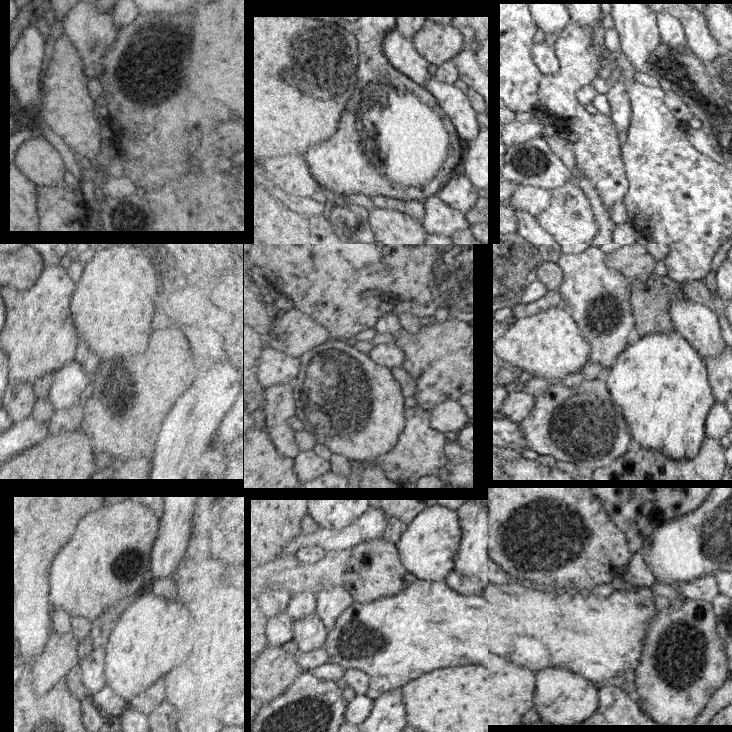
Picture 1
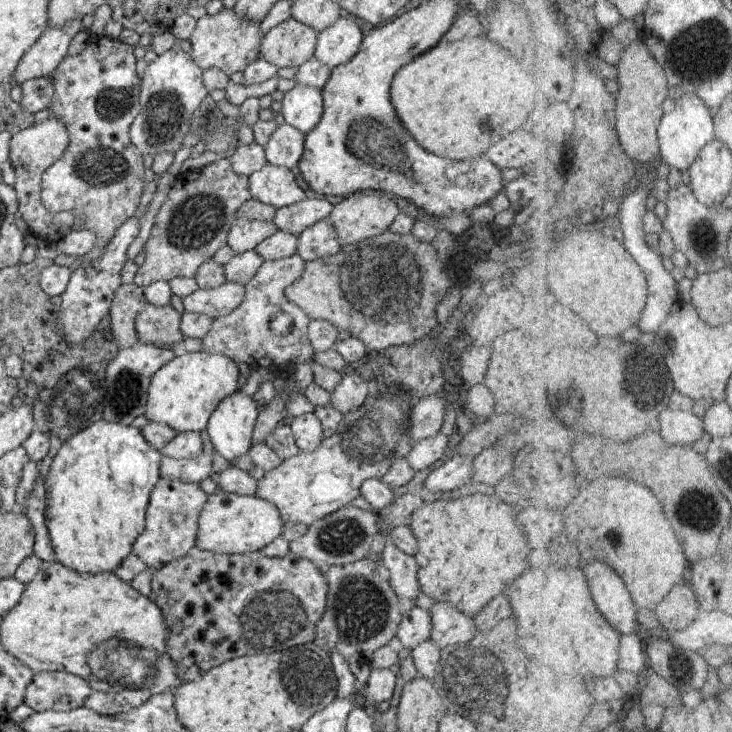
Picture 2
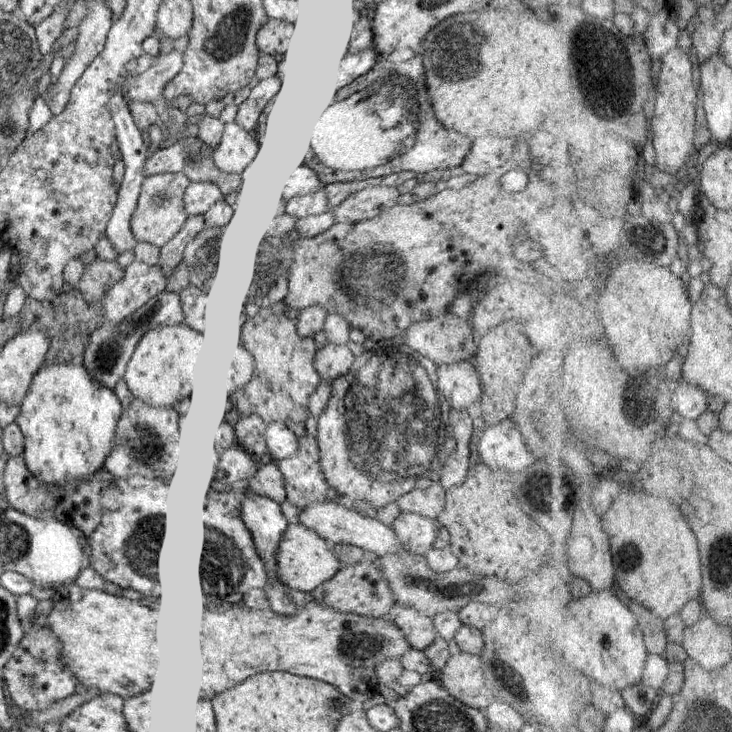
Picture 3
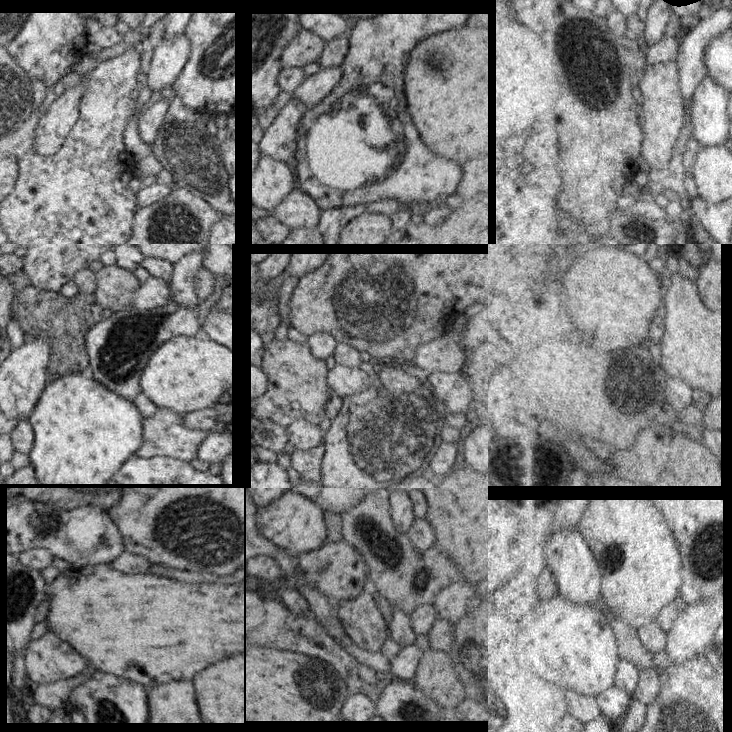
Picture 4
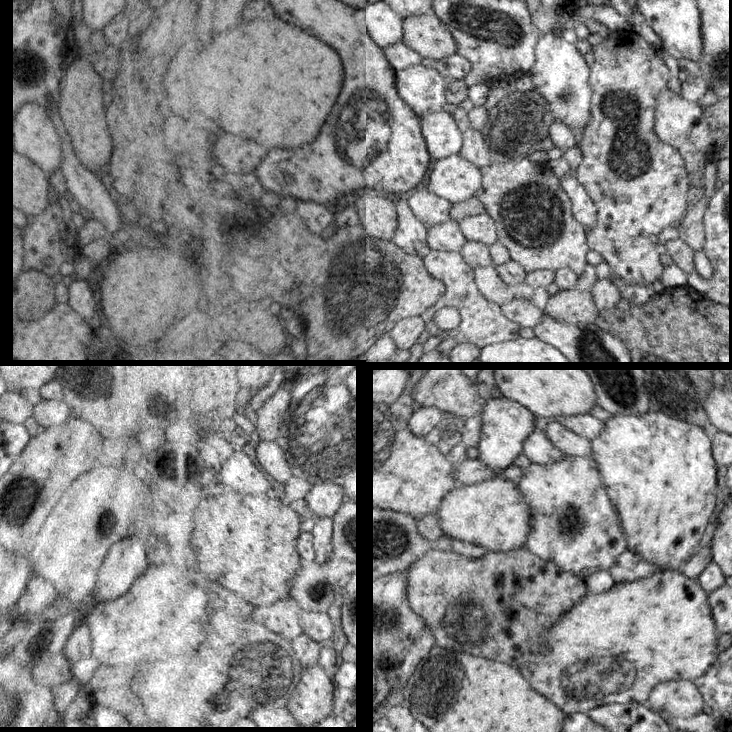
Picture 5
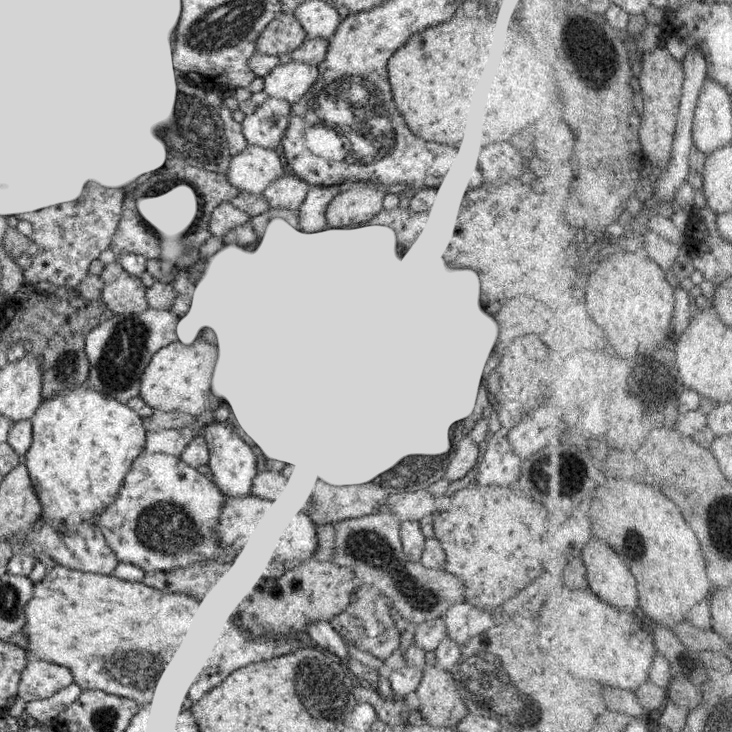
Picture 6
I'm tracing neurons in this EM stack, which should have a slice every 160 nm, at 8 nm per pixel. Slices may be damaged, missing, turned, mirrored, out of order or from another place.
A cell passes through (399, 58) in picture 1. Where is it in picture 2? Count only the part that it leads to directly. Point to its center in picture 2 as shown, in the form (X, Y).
(302, 107)

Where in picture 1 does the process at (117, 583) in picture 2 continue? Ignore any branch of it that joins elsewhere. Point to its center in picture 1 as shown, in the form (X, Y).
(426, 626)

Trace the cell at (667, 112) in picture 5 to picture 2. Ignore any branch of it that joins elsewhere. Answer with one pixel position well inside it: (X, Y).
(34, 149)

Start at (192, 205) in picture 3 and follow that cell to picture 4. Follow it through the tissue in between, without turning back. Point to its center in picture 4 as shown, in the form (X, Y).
(227, 233)

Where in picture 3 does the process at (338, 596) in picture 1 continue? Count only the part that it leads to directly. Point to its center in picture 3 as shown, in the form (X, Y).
(420, 631)

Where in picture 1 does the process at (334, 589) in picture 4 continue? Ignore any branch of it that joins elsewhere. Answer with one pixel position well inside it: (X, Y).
(372, 571)

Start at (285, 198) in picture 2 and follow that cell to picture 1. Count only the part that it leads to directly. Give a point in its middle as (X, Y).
(483, 164)

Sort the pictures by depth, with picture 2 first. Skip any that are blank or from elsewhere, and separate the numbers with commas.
2, 5, 6, 4, 3, 1

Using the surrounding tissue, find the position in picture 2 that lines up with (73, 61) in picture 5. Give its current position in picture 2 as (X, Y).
(653, 43)

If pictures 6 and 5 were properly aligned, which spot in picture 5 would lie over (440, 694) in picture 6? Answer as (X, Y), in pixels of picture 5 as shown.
(307, 686)

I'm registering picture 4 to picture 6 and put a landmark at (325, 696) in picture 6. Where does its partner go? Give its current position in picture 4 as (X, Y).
(318, 685)

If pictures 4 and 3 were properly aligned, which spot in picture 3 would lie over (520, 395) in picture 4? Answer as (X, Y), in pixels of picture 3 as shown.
(551, 409)

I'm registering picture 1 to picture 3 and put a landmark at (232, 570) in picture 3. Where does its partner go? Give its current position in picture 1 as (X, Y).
(510, 539)

